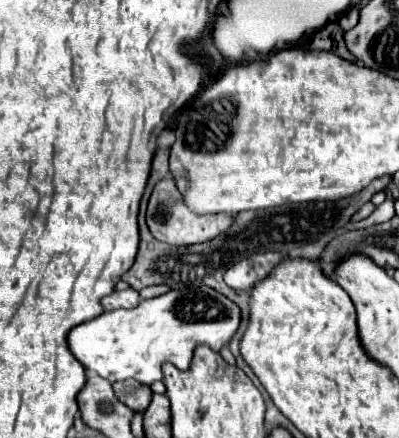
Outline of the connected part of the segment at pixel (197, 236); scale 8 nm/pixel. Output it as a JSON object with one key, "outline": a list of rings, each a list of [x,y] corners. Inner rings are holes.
{"outline":[[[172,176],[160,180],[150,196],[148,202],[148,212],[146,212],[146,222],[148,228],[152,232],[152,236],[164,244],[170,246],[192,246],[192,244],[200,244],[200,242],[208,242],[214,236],[226,232],[232,224],[234,218],[228,214],[212,214],[212,216],[198,216],[194,212],[188,210],[182,194],[176,188],[176,182]]]}

